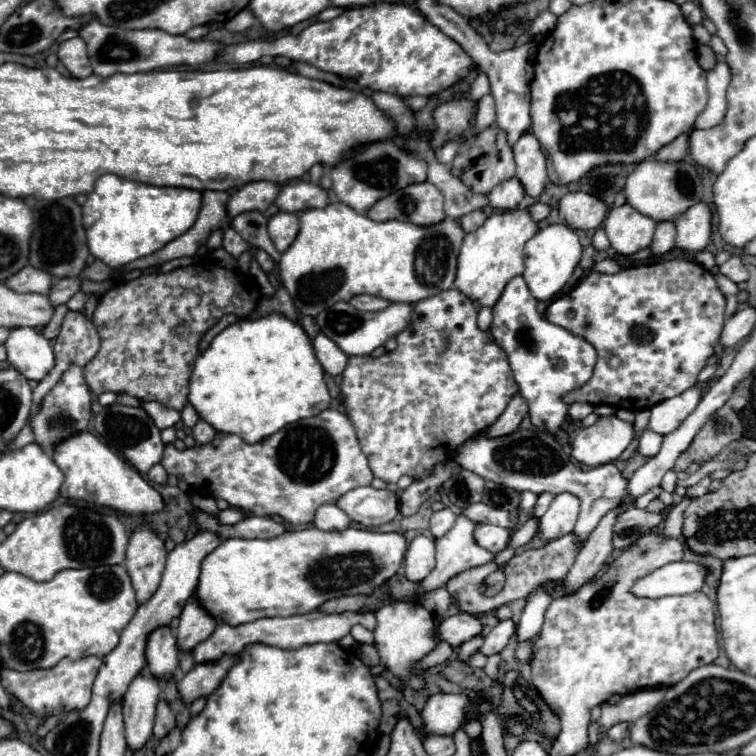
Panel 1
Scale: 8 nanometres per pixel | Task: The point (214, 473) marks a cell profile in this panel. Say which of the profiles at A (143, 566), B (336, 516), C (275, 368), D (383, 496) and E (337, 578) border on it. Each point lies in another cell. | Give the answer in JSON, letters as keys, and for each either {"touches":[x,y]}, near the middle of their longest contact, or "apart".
{"A":"apart","B":{"touches":[319,507]},"C":{"touches":[272,433]},"D":{"touches":[352,489]},"E":{"touches":[300,527]}}

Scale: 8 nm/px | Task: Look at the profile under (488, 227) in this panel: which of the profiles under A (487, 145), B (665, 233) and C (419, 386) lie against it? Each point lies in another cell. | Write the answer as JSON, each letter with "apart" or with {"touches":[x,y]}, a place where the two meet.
{"A":"apart","B":"apart","C":{"touches":[466,296]}}

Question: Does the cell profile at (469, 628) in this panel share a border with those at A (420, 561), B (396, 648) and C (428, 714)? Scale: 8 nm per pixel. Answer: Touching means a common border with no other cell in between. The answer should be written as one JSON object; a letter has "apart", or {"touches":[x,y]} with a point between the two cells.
{"A":"apart","B":{"touches":[435,632]},"C":"apart"}

